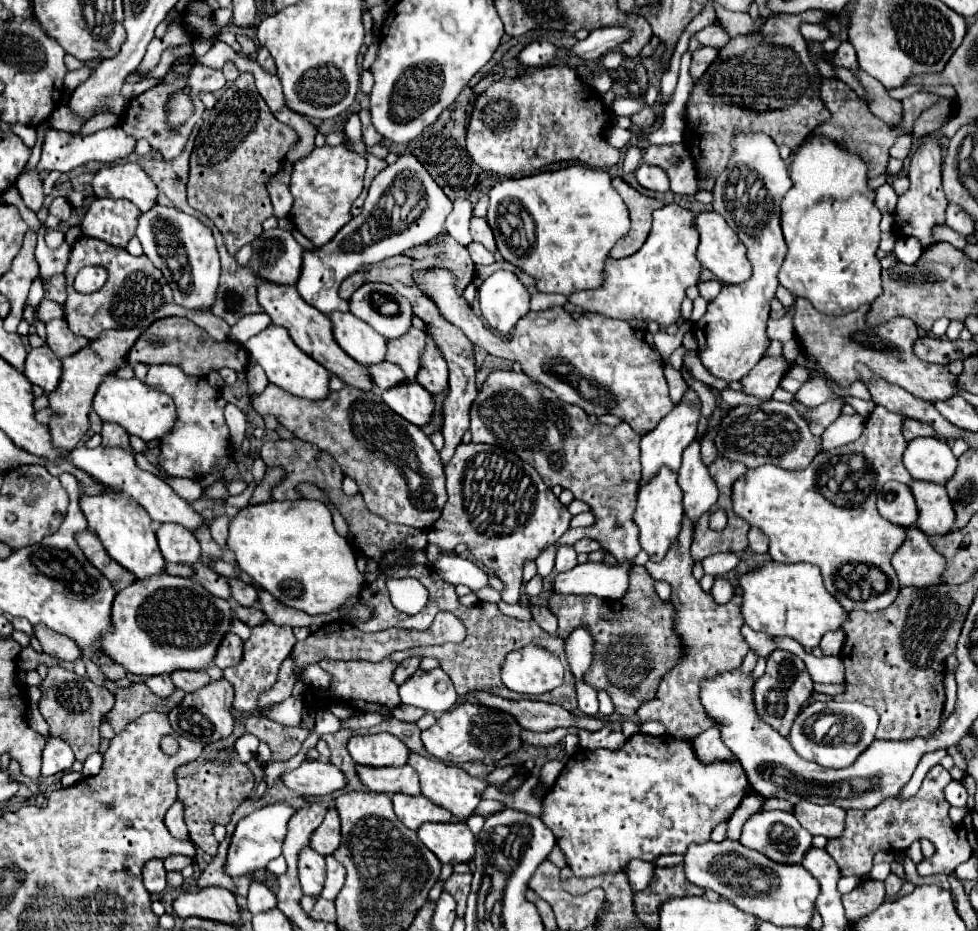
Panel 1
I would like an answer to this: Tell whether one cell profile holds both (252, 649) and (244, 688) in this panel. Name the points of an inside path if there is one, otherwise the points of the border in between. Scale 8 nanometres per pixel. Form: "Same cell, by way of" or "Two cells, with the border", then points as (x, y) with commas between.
Same cell, by way of (253, 669)

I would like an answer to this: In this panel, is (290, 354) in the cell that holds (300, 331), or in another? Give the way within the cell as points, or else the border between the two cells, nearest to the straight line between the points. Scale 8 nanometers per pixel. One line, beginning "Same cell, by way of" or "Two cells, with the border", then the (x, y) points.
Two cells, with the border (272, 323), (286, 328), (293, 342), (303, 352), (311, 356), (313, 360), (322, 364), (330, 374)

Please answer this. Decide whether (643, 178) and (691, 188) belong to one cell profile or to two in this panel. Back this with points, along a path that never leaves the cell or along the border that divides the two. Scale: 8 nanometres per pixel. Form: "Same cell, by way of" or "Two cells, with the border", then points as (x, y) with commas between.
Two cells, with the border (642, 163), (644, 163), (644, 165), (660, 166), (660, 169), (663, 169), (664, 173), (668, 174), (670, 180), (670, 190)

